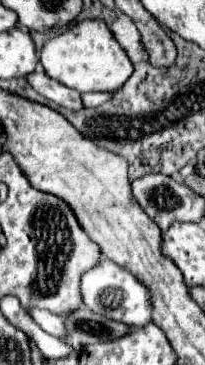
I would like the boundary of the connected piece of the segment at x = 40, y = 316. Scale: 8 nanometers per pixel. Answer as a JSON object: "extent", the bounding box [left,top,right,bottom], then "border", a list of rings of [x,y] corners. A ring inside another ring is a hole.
{"extent":[28,309,66,337],"border":[[[30,309],[28,313],[50,335],[54,335],[54,337],[66,335],[66,329],[64,329],[64,323],[62,323],[62,317],[60,315],[54,315],[54,313],[46,311],[46,309]]]}

